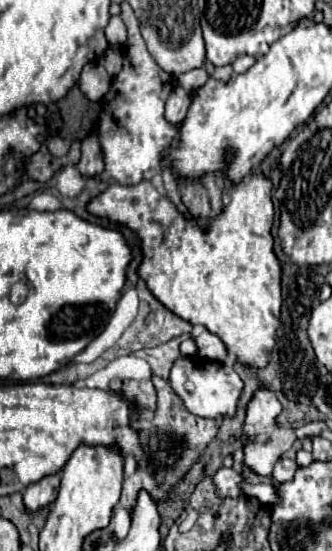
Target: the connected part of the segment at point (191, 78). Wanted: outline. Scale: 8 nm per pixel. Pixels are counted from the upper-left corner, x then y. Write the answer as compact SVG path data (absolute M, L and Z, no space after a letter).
M200 67L200 69L192 69L192 71L184 73L184 75L180 75L178 85L184 87L186 91L196 91L198 87L202 87L206 83L206 79L208 79L208 73L206 73L206 69Z

